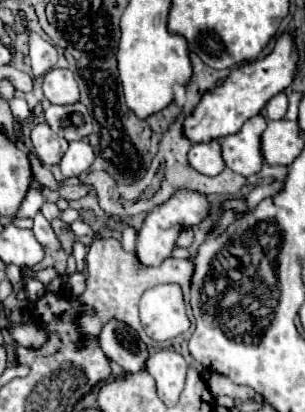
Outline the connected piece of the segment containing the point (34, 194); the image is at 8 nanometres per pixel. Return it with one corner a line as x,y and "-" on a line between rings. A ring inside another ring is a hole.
29,189
19,211
17,211
17,219
31,219
41,211
43,205
43,197
41,197
41,189

